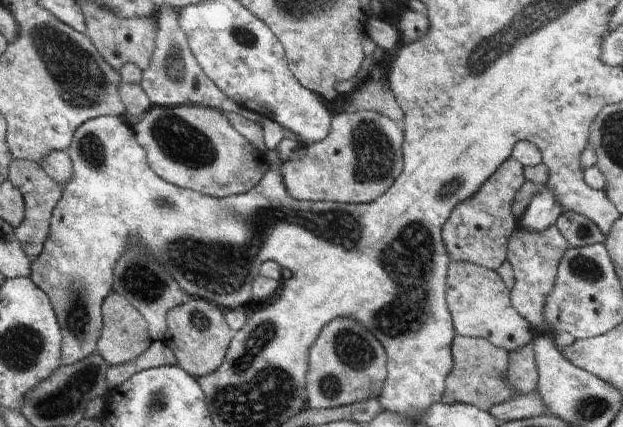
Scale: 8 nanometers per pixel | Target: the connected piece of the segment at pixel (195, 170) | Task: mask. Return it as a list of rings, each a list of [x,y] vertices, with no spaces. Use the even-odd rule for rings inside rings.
[[[200,105],[150,107],[133,128],[137,143],[146,151],[150,168],[166,182],[221,199],[253,189],[267,171],[265,153],[250,144],[225,117],[224,113]]]

